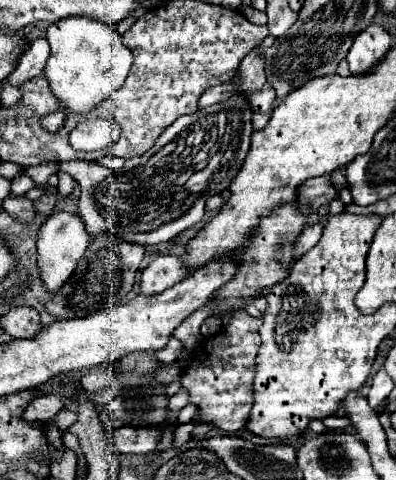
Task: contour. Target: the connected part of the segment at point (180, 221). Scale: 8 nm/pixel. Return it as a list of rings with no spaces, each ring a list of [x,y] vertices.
[[[236,90],[226,100],[176,120],[160,134],[156,144],[146,154],[126,160],[124,168],[118,172],[108,172],[98,162],[62,162],[60,172],[70,174],[82,186],[78,212],[90,238],[100,238],[114,230],[120,240],[146,248],[166,244],[190,226],[196,226],[204,218],[206,200],[214,194],[222,194],[240,172],[242,162],[250,150],[250,138],[254,134],[252,116],[254,110],[250,110],[246,94]]]

